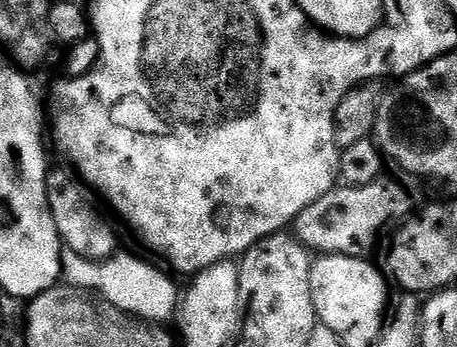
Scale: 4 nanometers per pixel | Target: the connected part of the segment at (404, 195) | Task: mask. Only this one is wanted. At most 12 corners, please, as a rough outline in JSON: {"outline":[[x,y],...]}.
{"outline":[[397,179],[334,186],[291,224],[305,250],[369,259],[412,216]]}

